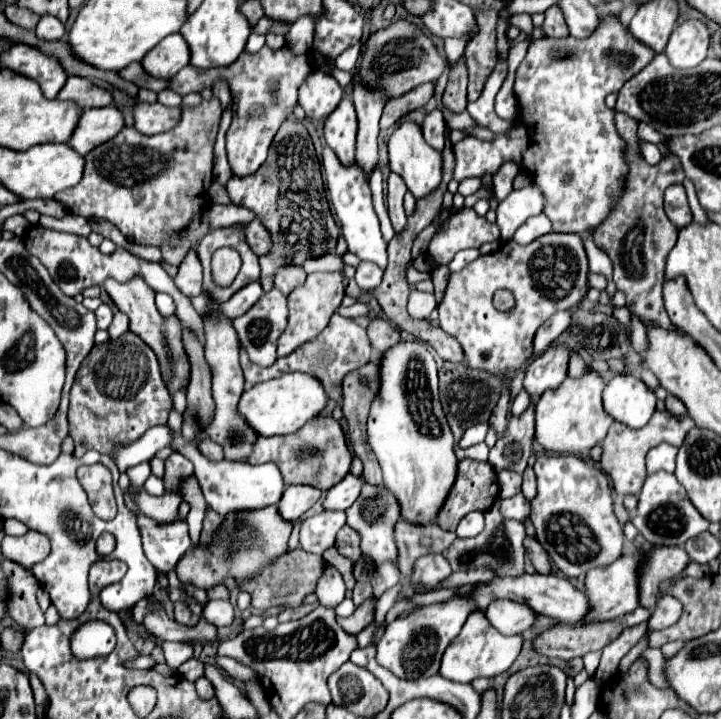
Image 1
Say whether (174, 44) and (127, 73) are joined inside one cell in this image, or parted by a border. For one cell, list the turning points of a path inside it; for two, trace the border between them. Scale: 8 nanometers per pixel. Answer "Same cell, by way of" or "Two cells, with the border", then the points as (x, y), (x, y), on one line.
Two cells, with the border (142, 63), (142, 66), (146, 69), (146, 72), (149, 72), (152, 76), (155, 76), (156, 78), (166, 79), (169, 81)

